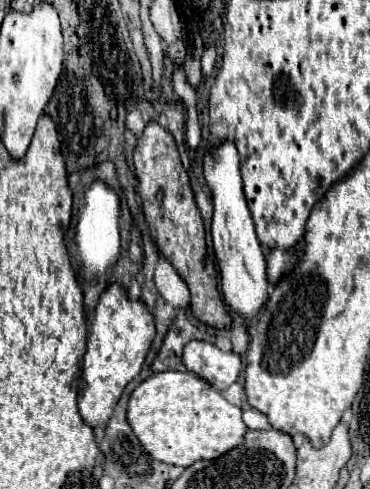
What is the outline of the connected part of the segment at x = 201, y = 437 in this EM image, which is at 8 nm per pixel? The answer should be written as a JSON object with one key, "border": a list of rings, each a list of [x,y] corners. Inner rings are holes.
{"border":[[[164,371],[144,379],[134,389],[128,401],[128,423],[148,455],[152,455],[162,463],[178,465],[178,467],[190,467],[200,459],[216,459],[226,451],[234,449],[236,445],[242,445],[246,433],[246,425],[242,421],[242,409],[228,403],[220,391],[216,391],[208,381],[204,381],[202,377],[190,371],[186,373]]]}

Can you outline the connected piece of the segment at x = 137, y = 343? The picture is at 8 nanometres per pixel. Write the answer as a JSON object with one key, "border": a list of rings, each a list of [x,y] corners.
{"border":[[[110,285],[96,309],[90,323],[90,339],[84,355],[82,377],[78,383],[78,411],[84,423],[92,429],[102,427],[112,417],[120,393],[132,381],[146,359],[150,343],[154,339],[154,321],[142,301],[128,301],[126,291],[118,285]]]}

